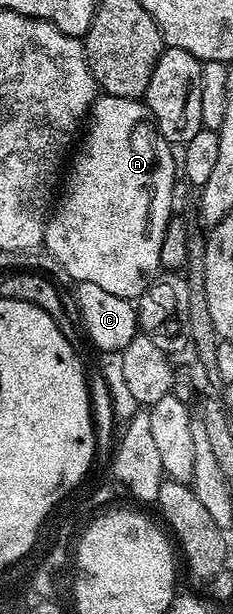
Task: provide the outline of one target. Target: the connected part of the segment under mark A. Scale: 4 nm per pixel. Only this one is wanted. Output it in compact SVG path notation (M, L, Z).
M97 96L86 118L83 137L79 142L80 150L78 145L71 154L58 204L48 218L43 248L48 249L49 255L73 282L94 283L114 295L135 299L161 272L162 235L166 235L166 227L174 216L172 192L178 184L171 147L156 130L147 105L134 97Z

